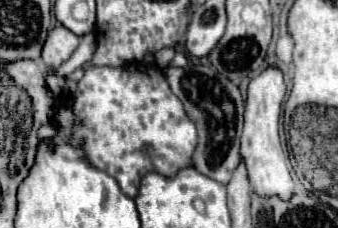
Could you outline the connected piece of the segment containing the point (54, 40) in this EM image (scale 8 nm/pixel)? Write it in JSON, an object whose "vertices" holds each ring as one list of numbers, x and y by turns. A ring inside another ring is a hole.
{"vertices":[[61,25,55,27,49,33,49,39,45,41,45,47,41,53,45,67,59,67,61,63,65,63,77,49,77,45,79,45,77,35,73,35,69,29,65,29]]}

